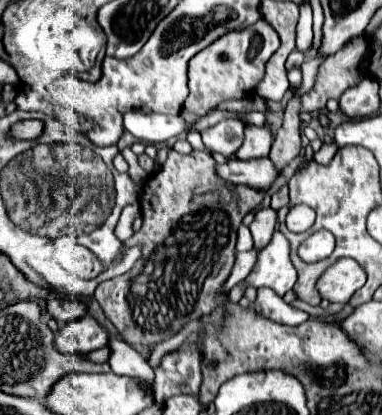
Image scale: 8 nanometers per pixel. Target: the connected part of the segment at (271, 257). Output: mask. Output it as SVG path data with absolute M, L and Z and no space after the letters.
M275 231L271 243L259 251L257 263L245 279L251 287L271 287L275 293L285 295L297 281L297 271L289 259L289 241Z

